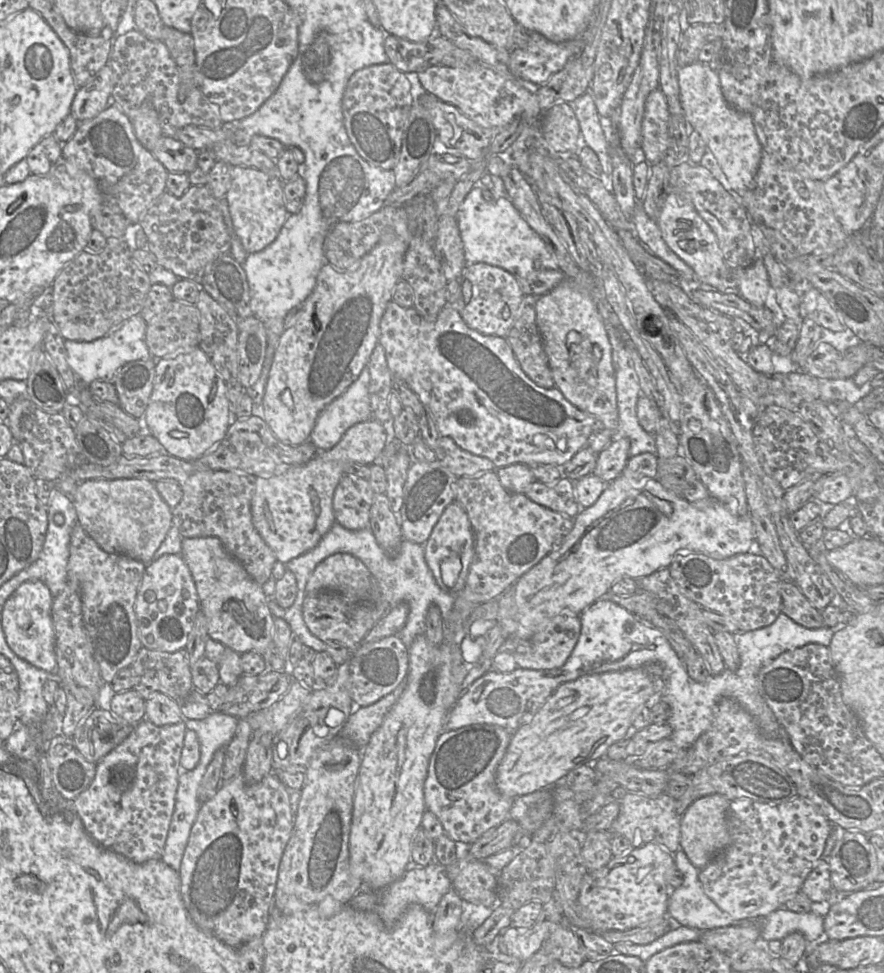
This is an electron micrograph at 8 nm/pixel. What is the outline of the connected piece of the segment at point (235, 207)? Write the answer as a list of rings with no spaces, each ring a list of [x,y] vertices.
[[[233,167],[232,181],[226,198],[236,234],[248,254],[259,252],[278,236],[289,213],[285,208],[284,182],[250,167]]]

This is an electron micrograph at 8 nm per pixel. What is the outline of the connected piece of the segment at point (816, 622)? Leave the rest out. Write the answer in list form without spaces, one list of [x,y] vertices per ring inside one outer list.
[[[782,578],[780,594],[782,597],[782,613],[794,622],[809,629],[825,626],[821,612],[812,606],[792,581]]]

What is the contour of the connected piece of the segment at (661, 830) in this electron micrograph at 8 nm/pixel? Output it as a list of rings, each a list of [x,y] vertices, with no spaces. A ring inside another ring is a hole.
[[[627,793],[619,801],[620,810],[613,821],[609,833],[626,837],[631,847],[640,848],[648,843],[655,843],[668,852],[680,850],[681,816],[676,813],[676,800],[664,793],[649,797],[637,793]]]

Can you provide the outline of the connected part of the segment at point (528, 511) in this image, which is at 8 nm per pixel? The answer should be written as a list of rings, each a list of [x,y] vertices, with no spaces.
[[[496,469],[477,476],[458,477],[455,482],[454,501],[465,510],[474,533],[474,556],[466,585],[461,590],[465,600],[472,604],[483,604],[512,587],[527,571],[558,549],[573,528],[572,518],[537,504],[524,494],[506,490],[498,478]]]

